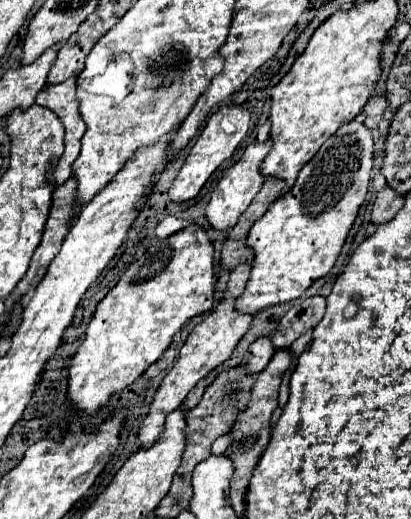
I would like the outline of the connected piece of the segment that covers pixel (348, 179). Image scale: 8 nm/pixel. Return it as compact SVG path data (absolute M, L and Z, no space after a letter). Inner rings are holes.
M350 121L342 125L340 131L320 147L316 157L304 165L290 193L274 201L266 211L266 215L252 225L248 235L248 247L252 247L254 251L254 261L252 261L250 279L246 283L246 291L234 301L236 311L256 315L258 311L270 305L280 305L298 299L316 279L324 277L332 269L346 241L346 235L358 215L358 209L366 197L370 171L372 171L372 157L374 157L372 151L374 151L374 139L364 123Z

